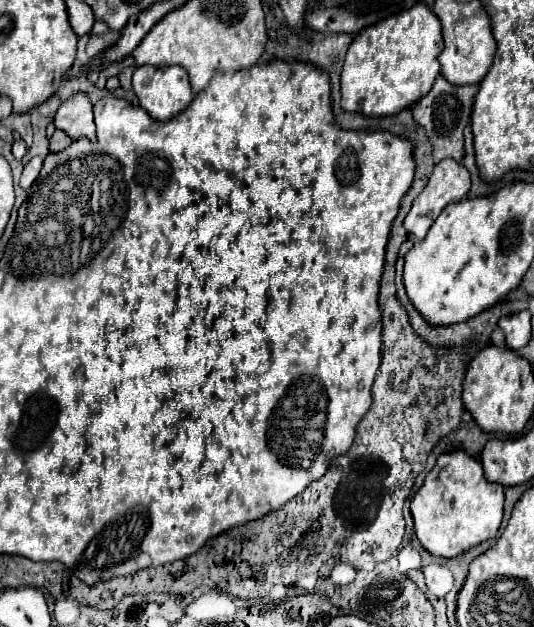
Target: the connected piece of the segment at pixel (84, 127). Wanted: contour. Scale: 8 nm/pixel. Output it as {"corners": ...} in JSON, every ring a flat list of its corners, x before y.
{"corners":[[76,92,66,102,62,102,62,106,54,116,54,124,74,140,80,136,92,136,94,120,92,120,92,102,88,94]]}

